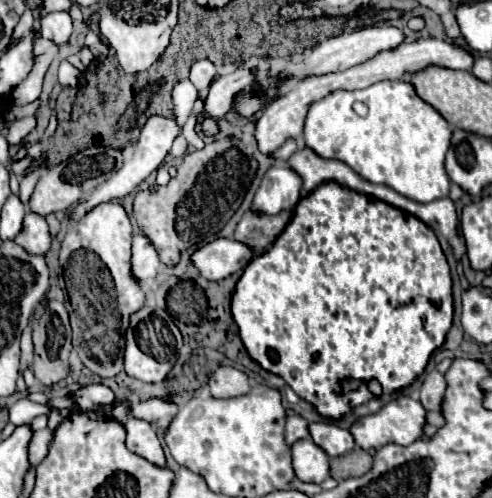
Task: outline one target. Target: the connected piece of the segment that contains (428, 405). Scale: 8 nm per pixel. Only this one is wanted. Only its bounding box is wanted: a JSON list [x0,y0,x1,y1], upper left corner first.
[421,370,447,412]

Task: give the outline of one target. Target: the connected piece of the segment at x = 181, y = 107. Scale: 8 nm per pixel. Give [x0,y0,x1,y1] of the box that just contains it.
[173,80,197,126]

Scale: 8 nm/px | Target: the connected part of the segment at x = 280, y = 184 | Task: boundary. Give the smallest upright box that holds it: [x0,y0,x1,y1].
[251,164,303,216]

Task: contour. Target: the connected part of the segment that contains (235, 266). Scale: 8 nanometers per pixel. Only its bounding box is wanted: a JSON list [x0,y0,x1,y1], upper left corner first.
[191,238,255,280]

